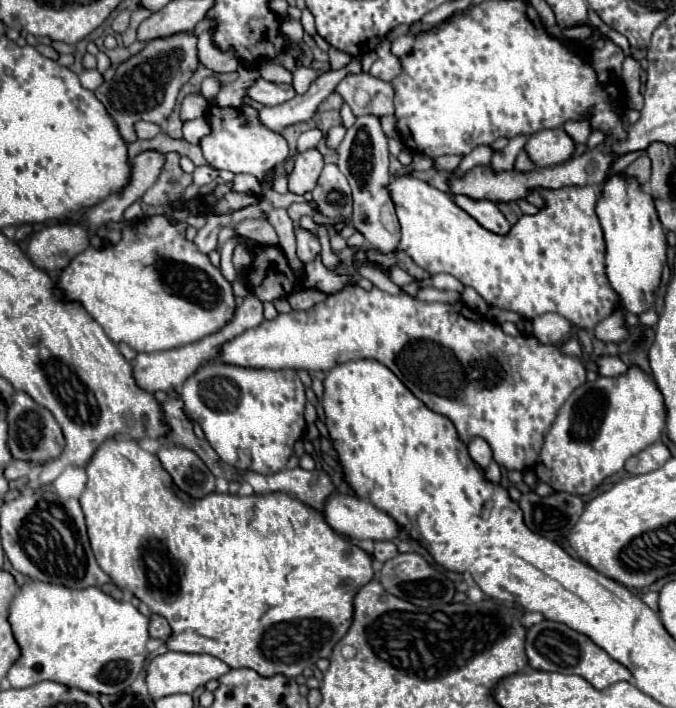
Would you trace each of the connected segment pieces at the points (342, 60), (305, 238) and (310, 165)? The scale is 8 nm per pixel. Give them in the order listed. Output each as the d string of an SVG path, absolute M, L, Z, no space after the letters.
M330 48L328 50L328 64L330 64L330 70L334 70L334 68L342 68L342 66L346 66L346 64L350 64L350 60L352 60L352 56L350 54L346 54L346 52L338 52L336 48Z
M296 226L296 240L298 240L298 248L296 248L298 258L304 264L314 262L316 256L320 254L320 242L318 242L318 238L314 238L308 230L302 230L300 226Z
M310 148L310 150L298 154L294 172L288 176L290 192L296 192L296 194L312 192L322 168L324 168L324 158L318 152L318 148Z

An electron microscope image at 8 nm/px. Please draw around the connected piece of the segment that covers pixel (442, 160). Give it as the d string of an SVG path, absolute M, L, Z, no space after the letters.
M438 156L434 160L434 168L444 170L444 172L452 172L460 160L462 160L462 156Z

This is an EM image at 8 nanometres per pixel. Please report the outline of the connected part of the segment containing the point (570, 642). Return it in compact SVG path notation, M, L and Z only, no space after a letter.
M542 620L540 624L534 624L526 636L526 654L528 654L532 668L546 670L546 672L560 672L560 674L578 674L578 676L586 678L598 690L604 690L620 680L632 682L632 674L624 664L610 658L588 636L584 636L560 622Z

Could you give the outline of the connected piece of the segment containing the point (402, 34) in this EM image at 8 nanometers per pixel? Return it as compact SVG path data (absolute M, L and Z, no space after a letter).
M399 25L395 27L388 36L395 36L392 39L391 52L397 57L408 53L414 44L414 34L408 34L409 26Z

